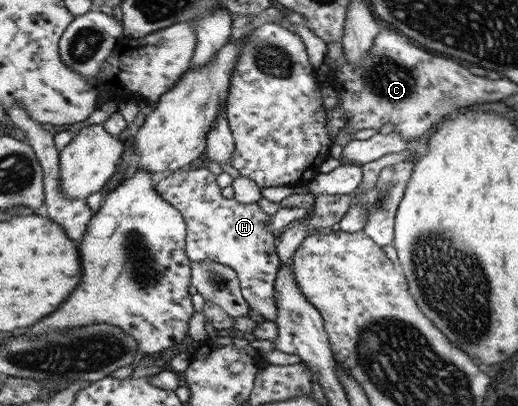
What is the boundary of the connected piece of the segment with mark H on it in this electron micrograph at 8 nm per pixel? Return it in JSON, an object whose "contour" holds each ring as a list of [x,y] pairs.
{"contour":[[[209,169],[179,170],[173,175],[157,182],[156,192],[161,198],[171,203],[177,210],[184,214],[187,222],[187,253],[193,261],[213,261],[225,264],[235,270],[240,280],[240,287],[248,307],[264,316],[267,321],[275,321],[279,316],[277,309],[277,288],[275,286],[275,274],[279,268],[279,256],[275,250],[275,238],[268,222],[271,209],[261,203],[241,204],[237,200],[229,200],[221,196],[221,188],[217,186],[216,175]]]}

